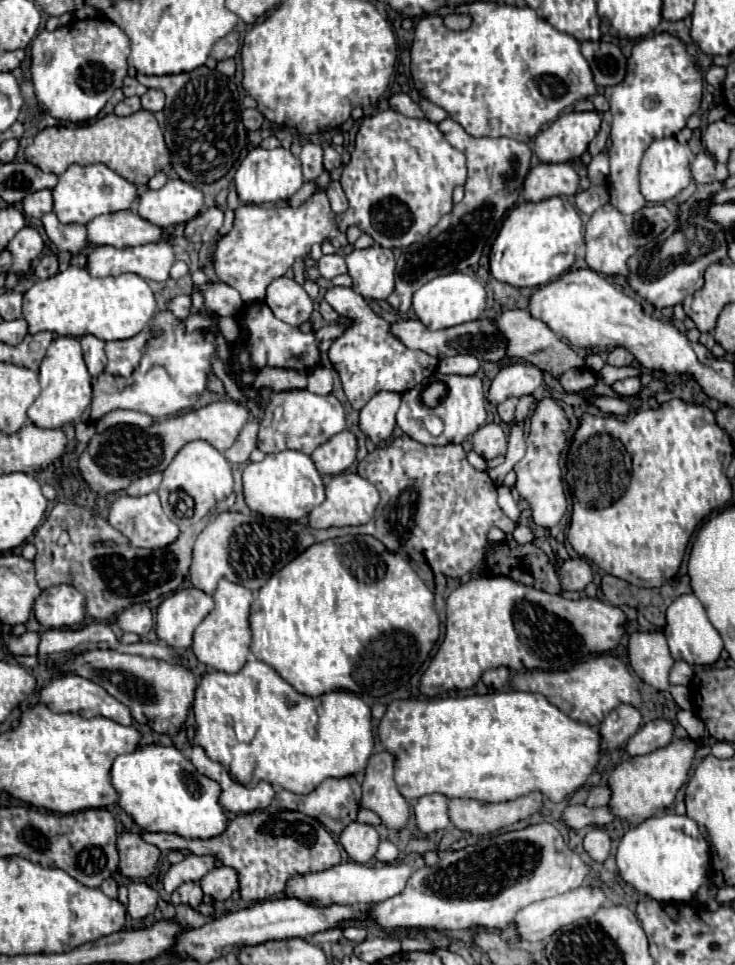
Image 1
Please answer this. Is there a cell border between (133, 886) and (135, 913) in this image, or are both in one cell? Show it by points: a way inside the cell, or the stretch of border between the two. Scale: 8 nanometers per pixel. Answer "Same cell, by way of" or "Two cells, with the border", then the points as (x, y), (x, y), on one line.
Same cell, by way of (134, 900)

